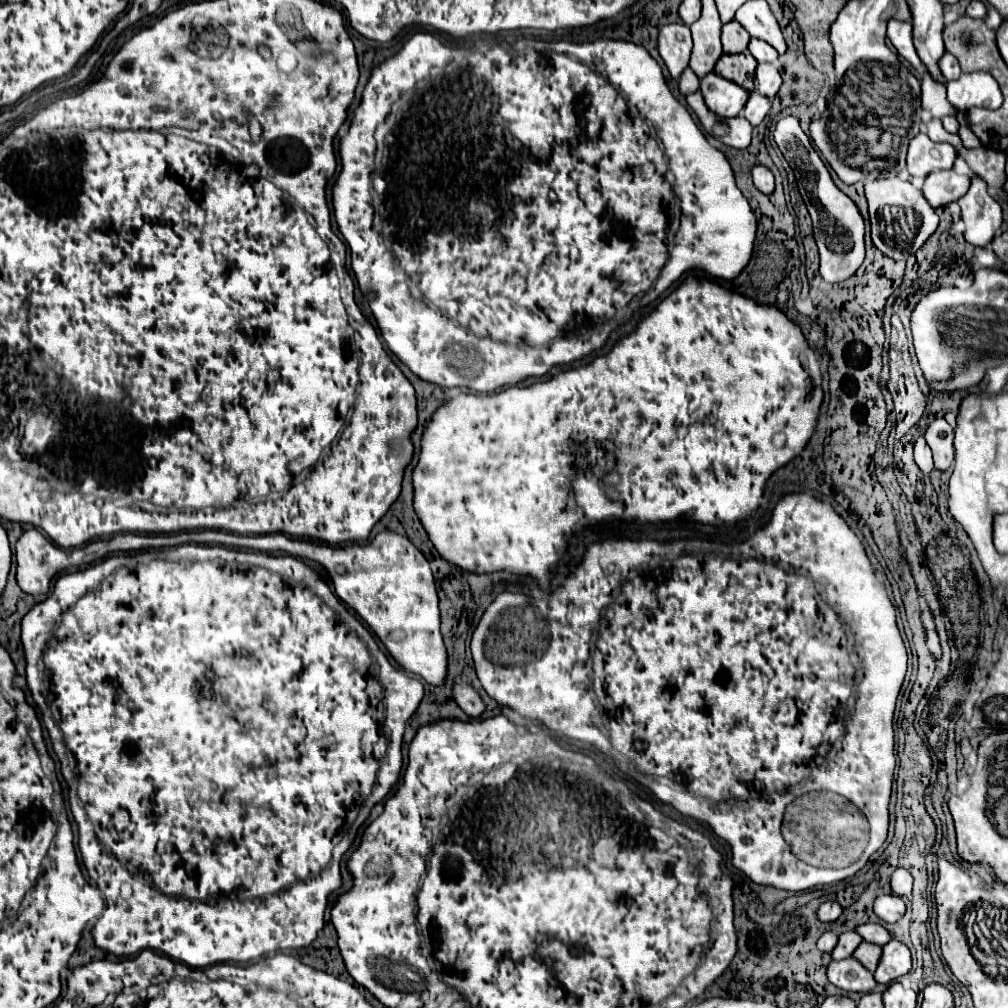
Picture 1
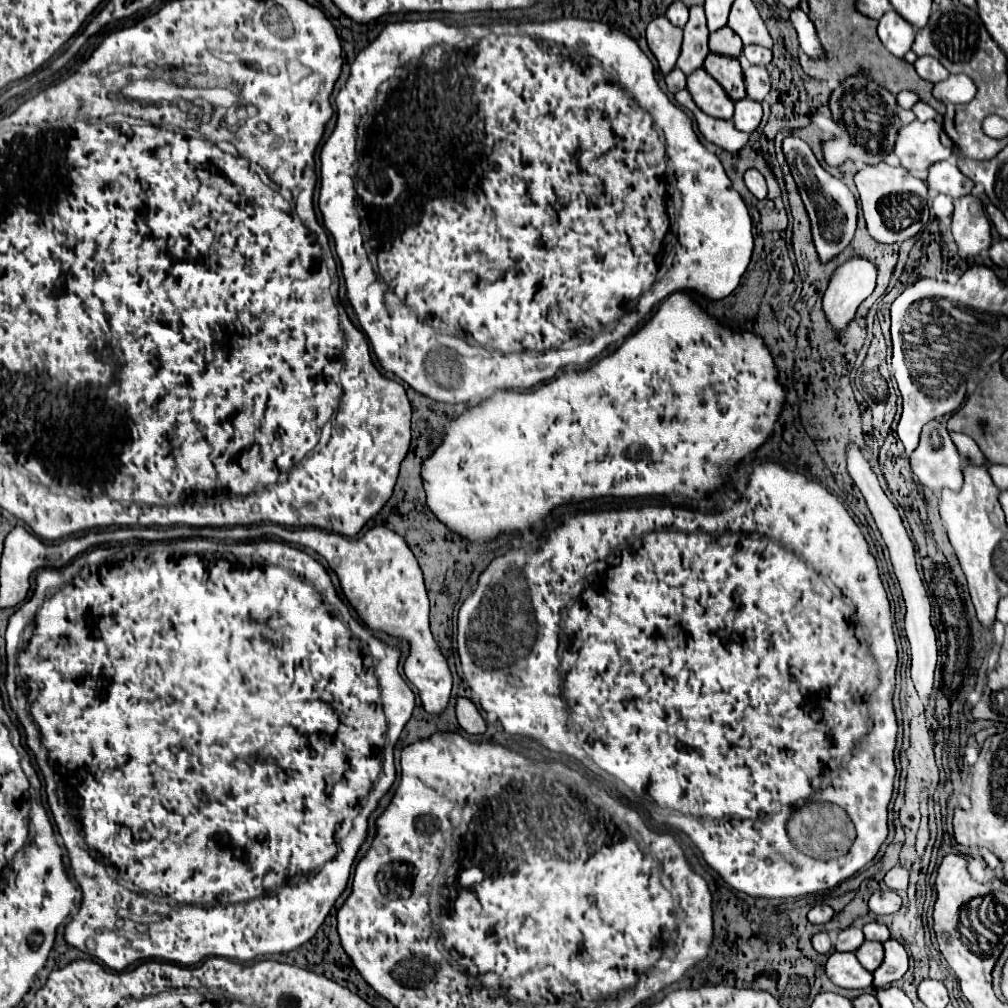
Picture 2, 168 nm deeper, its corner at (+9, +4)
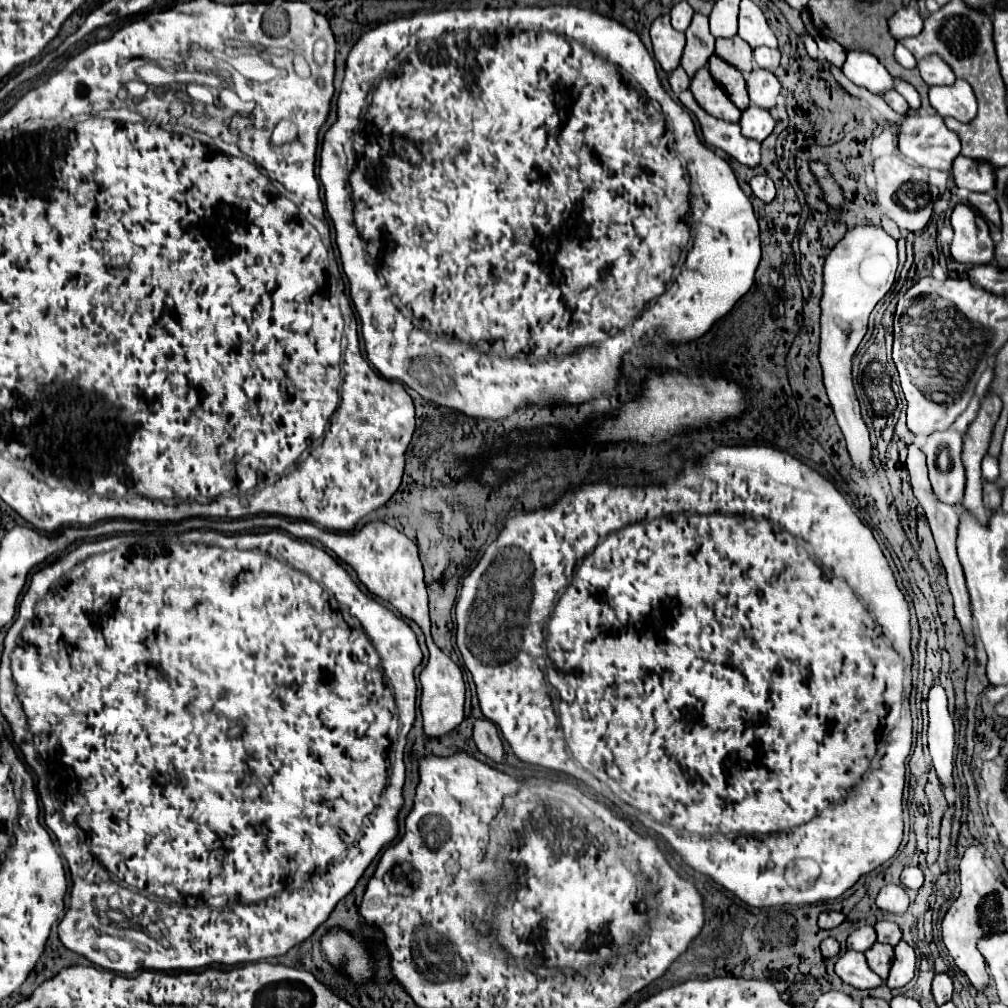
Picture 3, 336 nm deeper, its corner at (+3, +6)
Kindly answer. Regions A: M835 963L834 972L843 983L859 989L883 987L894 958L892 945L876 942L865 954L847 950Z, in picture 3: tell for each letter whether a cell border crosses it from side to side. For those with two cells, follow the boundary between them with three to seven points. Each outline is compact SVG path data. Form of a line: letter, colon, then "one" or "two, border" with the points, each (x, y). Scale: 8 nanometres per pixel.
A: two, border (864, 954), (868, 966), (884, 982)

